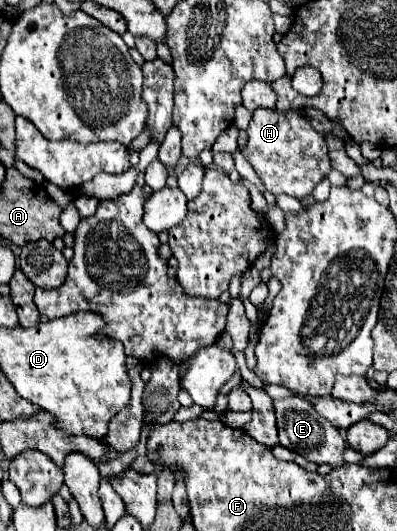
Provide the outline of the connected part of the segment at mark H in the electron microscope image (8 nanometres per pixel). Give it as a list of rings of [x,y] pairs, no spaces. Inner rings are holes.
[[[257,108],[249,122],[247,134],[249,140],[241,154],[255,168],[265,188],[275,196],[289,194],[301,200],[303,196],[309,196],[313,188],[331,172],[325,136],[311,126],[303,110],[277,112],[269,108]]]

